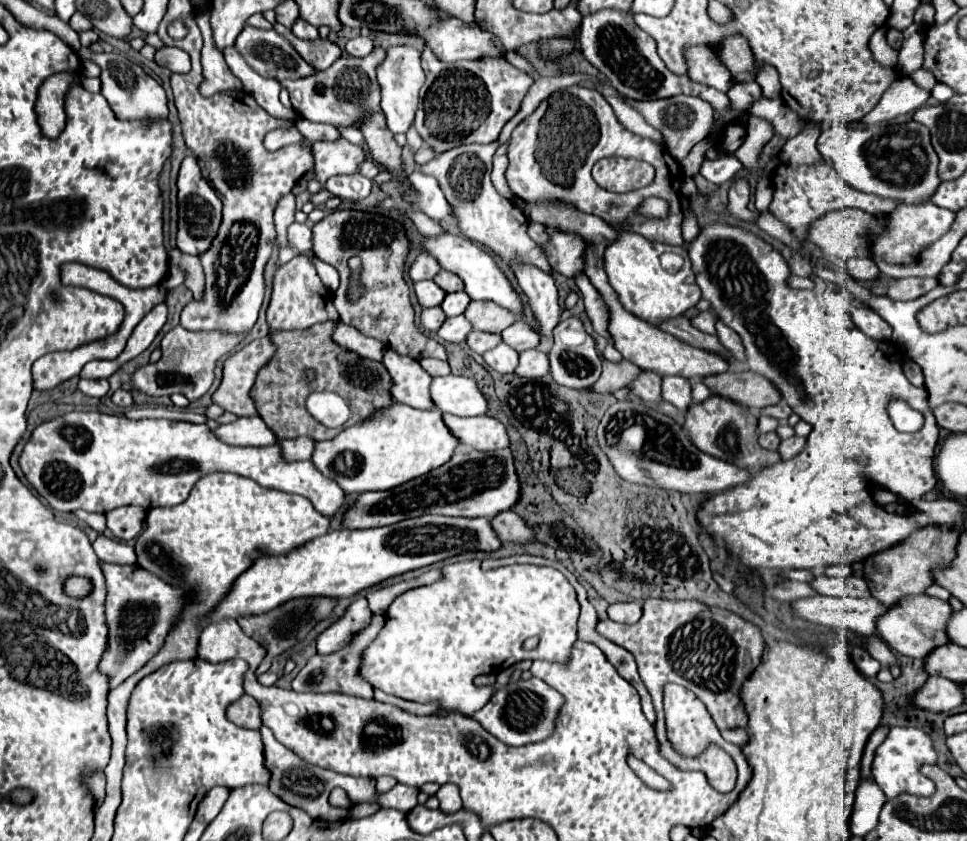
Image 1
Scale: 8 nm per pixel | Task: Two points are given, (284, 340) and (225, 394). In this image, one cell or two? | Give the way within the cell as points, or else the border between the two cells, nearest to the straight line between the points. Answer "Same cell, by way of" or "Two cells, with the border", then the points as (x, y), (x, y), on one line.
Two cells, with the border (258, 416), (254, 400), (250, 397), (250, 391), (254, 386), (258, 371), (272, 359), (276, 352), (275, 345), (271, 342), (268, 335)

